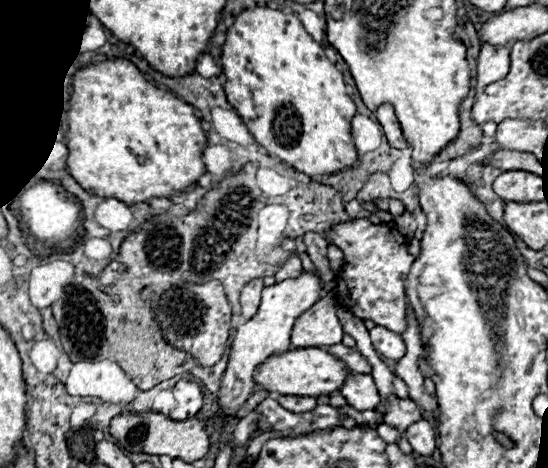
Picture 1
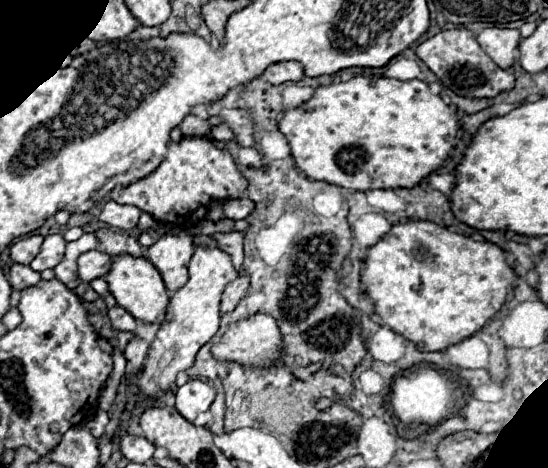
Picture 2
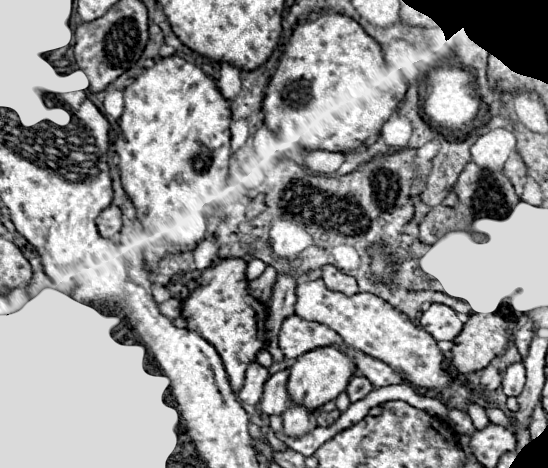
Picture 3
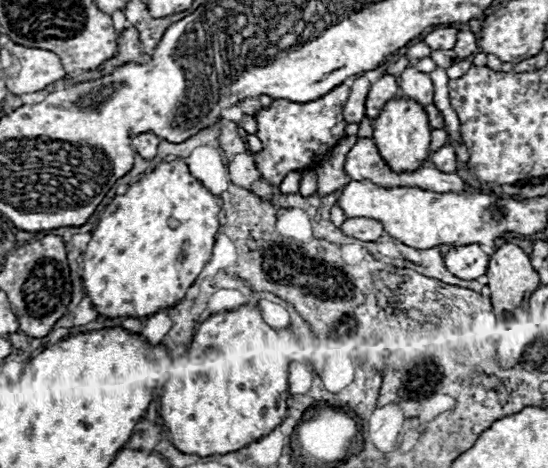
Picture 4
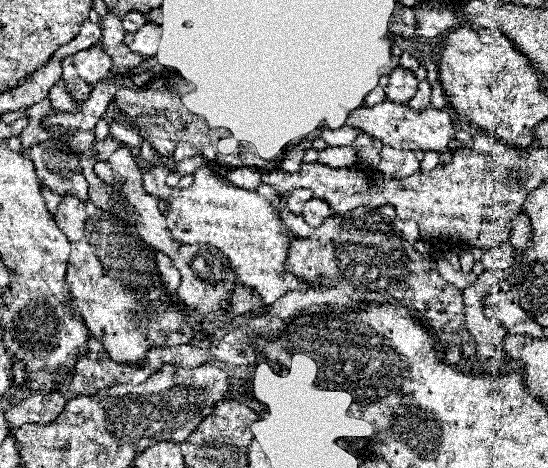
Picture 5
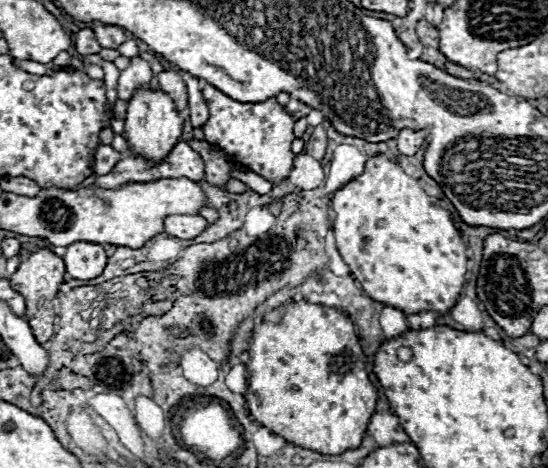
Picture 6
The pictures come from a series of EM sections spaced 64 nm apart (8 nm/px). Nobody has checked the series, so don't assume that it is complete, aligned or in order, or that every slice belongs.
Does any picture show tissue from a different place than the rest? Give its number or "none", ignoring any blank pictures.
5

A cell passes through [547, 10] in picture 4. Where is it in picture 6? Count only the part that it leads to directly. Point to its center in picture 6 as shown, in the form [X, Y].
[34, 34]

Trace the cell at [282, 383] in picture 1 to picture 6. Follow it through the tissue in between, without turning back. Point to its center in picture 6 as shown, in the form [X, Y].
[153, 127]

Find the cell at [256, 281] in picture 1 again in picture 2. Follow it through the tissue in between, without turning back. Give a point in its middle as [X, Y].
[236, 291]

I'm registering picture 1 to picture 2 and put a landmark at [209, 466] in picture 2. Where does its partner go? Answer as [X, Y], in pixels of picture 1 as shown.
[128, 439]

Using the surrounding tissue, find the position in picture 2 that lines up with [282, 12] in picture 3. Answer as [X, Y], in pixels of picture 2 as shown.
[500, 234]

